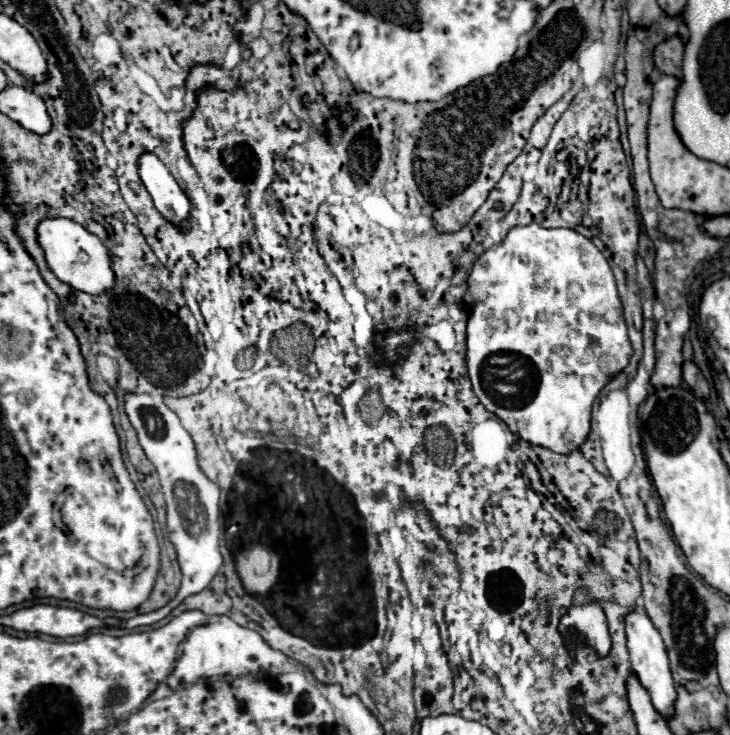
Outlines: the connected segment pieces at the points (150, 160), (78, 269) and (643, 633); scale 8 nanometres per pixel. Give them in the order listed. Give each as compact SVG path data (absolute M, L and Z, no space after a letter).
M144 153L140 157L140 179L150 191L154 205L162 217L168 223L182 227L190 217L192 203L156 155Z
M44 219L38 225L38 243L42 245L46 253L46 261L54 275L74 287L76 291L84 291L90 295L106 293L114 283L114 271L112 271L112 257L110 251L104 247L104 243L88 233L82 225L74 223L72 219Z
M634 609L626 617L626 637L628 637L628 651L630 651L630 663L632 663L634 675L638 677L640 685L650 693L656 711L664 719L672 719L674 717L676 689L674 689L674 681L672 681L672 673L670 673L670 661L666 655L666 647L664 647L660 633L656 631L656 627L652 625L652 621L646 613Z

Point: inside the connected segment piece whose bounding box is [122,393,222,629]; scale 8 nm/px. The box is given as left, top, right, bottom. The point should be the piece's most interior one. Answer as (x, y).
(192, 499)

